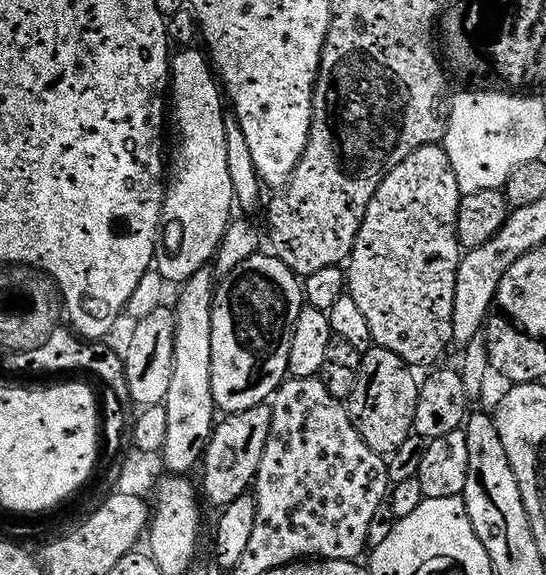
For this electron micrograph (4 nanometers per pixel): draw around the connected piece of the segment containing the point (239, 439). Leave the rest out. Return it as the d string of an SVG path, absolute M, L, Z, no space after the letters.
M263 403L248 412L226 415L216 423L213 435L201 458L203 468L202 493L219 508L228 507L254 485L259 471L261 456L268 443L269 428L272 427L273 412L270 403Z

